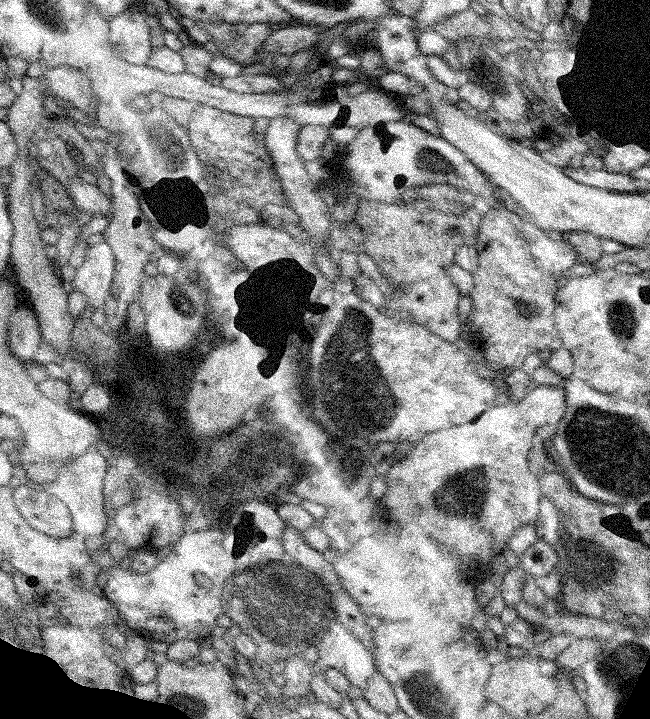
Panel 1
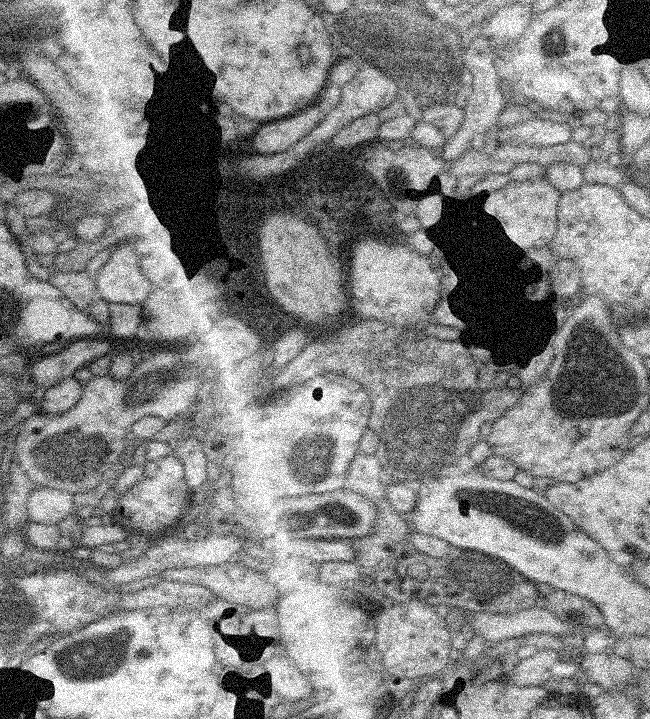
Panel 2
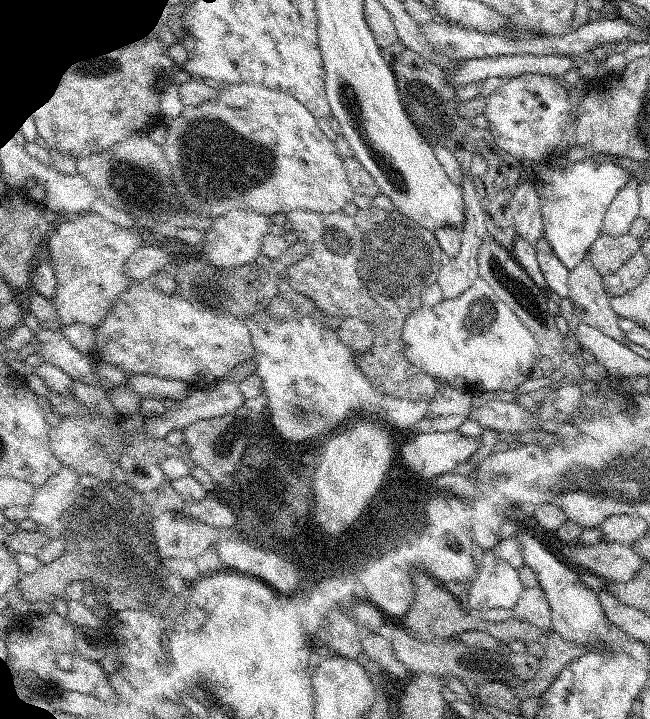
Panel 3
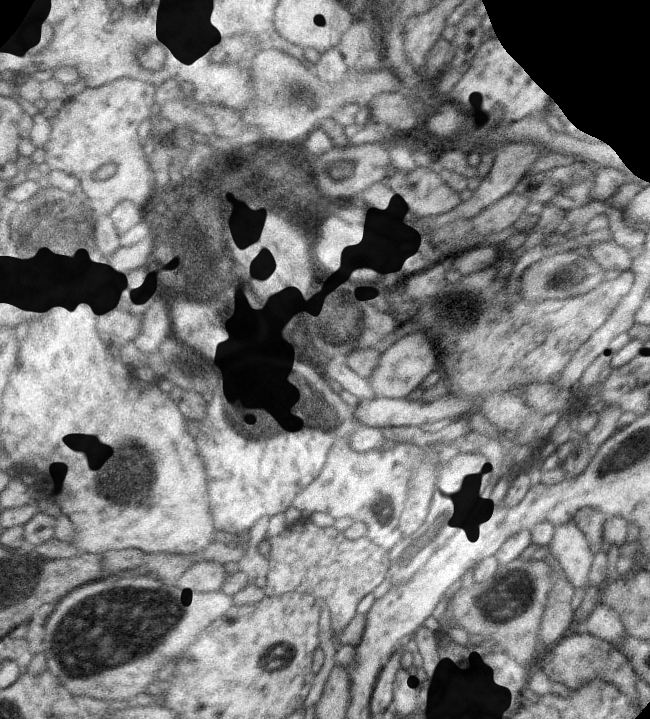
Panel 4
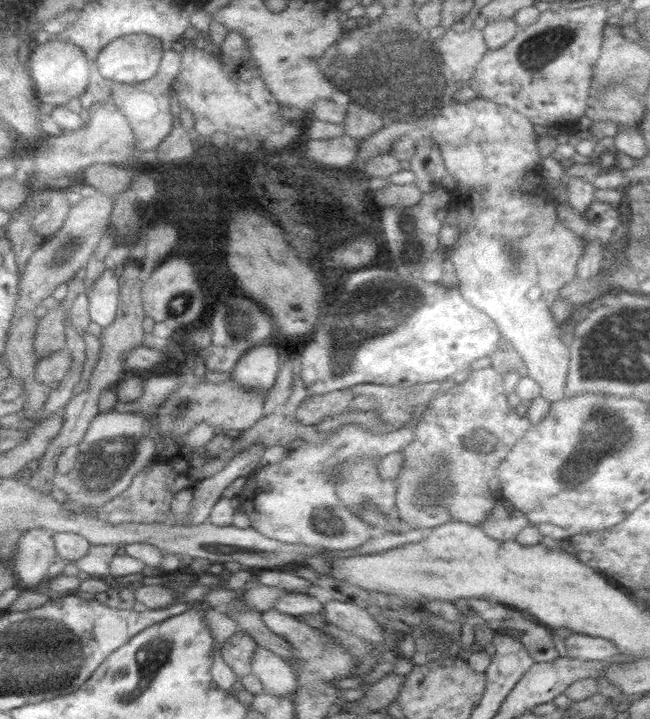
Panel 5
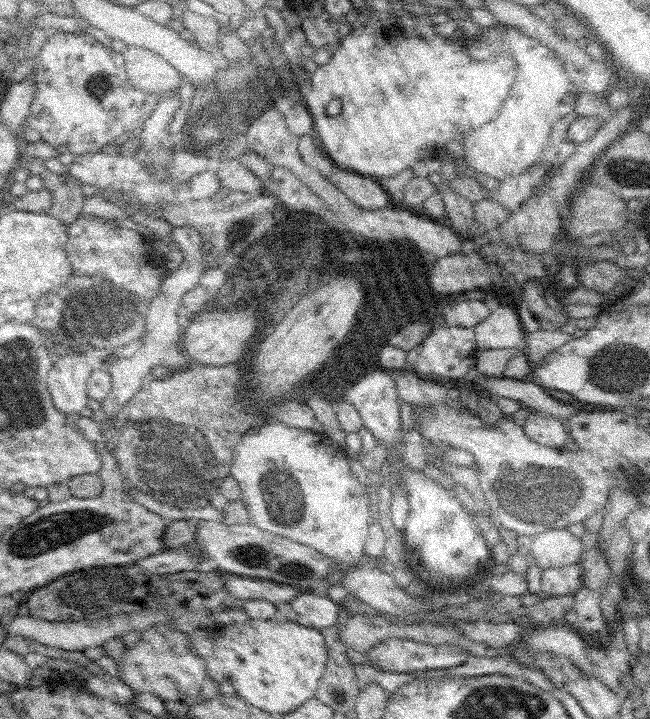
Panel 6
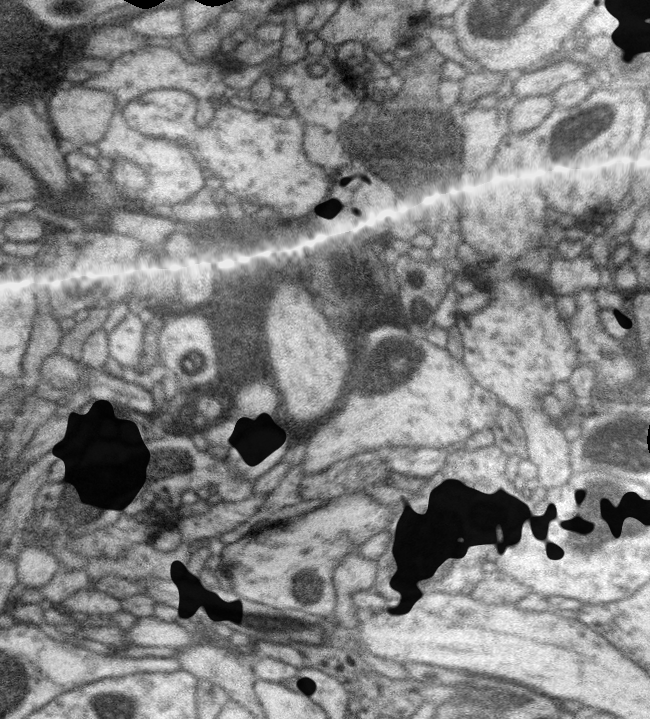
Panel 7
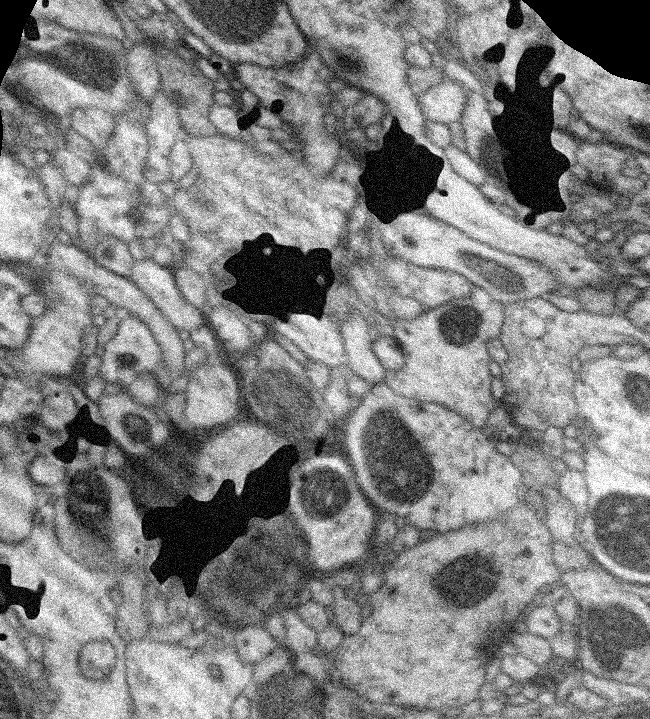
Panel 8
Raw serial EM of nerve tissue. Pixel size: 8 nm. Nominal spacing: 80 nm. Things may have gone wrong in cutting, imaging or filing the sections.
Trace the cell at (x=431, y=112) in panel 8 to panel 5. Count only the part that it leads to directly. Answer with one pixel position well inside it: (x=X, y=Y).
(x=273, y=672)

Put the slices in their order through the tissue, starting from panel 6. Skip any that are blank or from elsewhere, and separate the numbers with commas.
6, 2, 3, 7, 5, 1, 4, 8

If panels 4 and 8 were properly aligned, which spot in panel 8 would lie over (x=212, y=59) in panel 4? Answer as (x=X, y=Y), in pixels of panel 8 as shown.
(x=85, y=593)

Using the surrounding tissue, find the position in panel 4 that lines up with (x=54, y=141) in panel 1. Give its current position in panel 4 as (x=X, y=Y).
(x=586, y=180)

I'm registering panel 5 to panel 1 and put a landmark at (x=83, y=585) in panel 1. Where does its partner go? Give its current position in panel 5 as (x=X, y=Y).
(x=189, y=3)

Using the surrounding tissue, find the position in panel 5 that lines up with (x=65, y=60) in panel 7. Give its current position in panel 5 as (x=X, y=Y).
(x=43, y=12)

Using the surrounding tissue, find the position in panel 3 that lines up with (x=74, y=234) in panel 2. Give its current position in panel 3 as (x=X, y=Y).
(x=501, y=648)

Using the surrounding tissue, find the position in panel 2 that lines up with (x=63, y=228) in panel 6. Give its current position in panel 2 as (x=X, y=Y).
(x=560, y=197)

